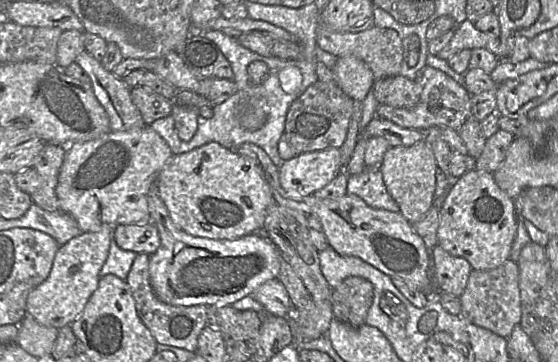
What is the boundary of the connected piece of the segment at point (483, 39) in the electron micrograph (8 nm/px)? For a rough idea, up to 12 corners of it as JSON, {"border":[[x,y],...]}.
{"border":[[466,18],[436,56],[448,60],[462,49],[485,48],[499,59],[498,37]]}

